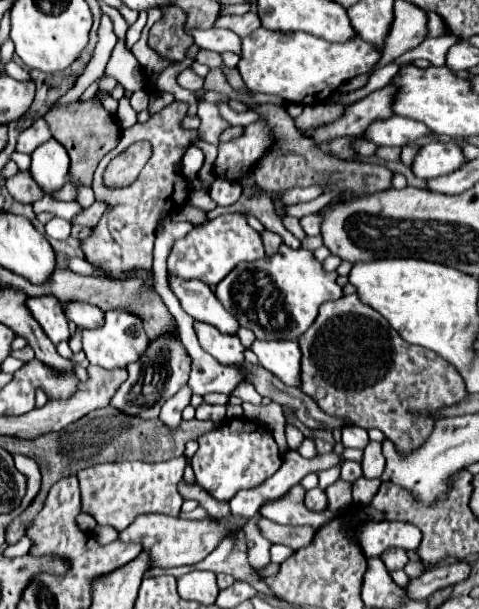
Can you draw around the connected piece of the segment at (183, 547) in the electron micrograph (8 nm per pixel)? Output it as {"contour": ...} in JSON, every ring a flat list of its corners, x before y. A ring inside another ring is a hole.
{"contour":[[230,513,228,519,206,517,202,521,190,521,182,517,168,517,168,515,140,515,128,529,120,533,120,541,140,541,144,549,152,557,154,567,180,567,180,565,194,565,210,555,220,541,224,541,230,533,240,533,248,519,242,515]]}

